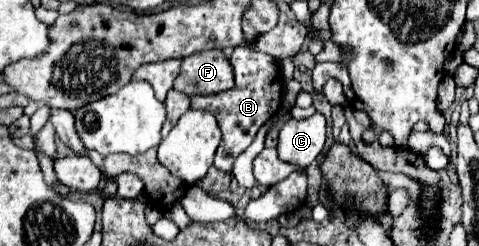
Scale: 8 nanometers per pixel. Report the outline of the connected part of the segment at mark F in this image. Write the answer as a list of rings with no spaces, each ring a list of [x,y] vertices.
[[[202,50],[184,58],[174,80],[174,90],[188,96],[210,96],[230,90],[232,86],[232,66],[222,50]]]

